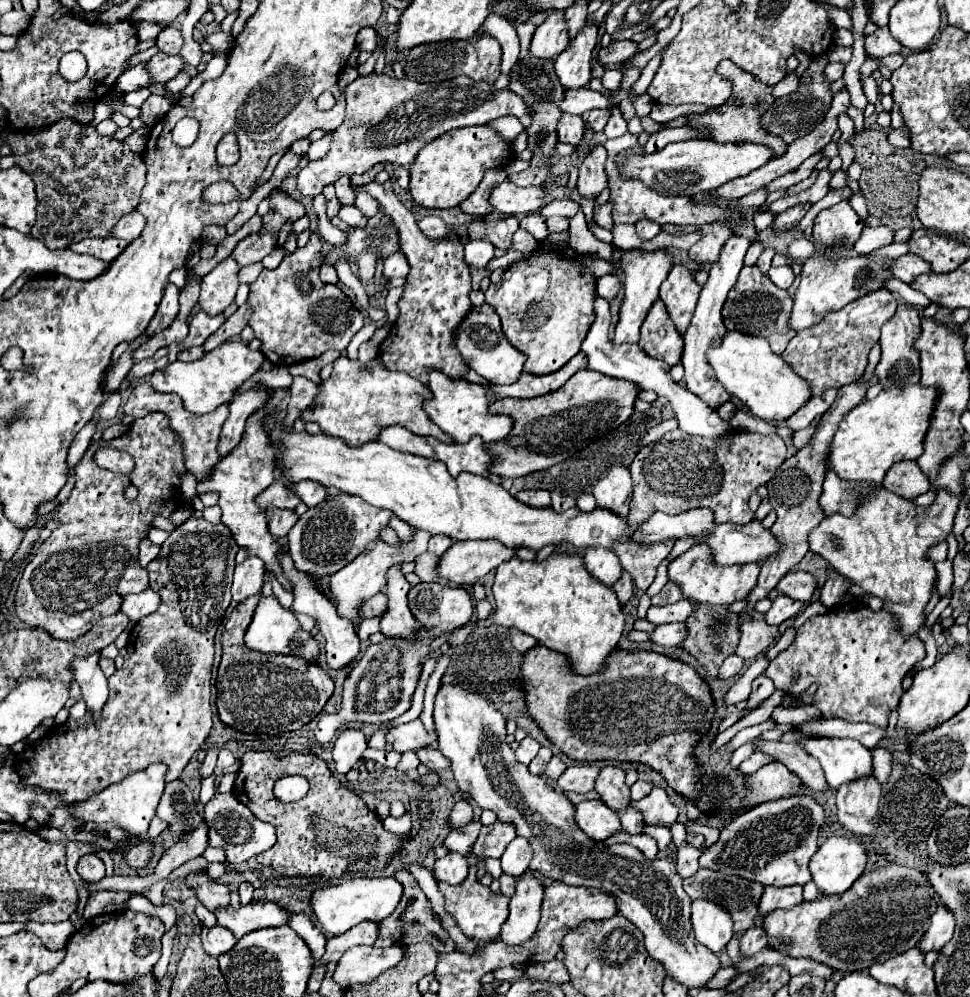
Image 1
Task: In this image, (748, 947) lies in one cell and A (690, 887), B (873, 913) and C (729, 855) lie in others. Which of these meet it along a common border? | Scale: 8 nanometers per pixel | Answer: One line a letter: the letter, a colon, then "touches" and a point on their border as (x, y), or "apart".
A: touches (748, 928)
B: touches (764, 931)
C: apart

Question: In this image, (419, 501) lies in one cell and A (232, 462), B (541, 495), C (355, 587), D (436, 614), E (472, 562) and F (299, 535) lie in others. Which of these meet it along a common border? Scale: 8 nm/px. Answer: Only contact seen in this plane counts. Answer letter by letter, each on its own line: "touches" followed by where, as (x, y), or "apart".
A: touches (269, 435)
B: touches (530, 505)
C: touches (426, 531)
D: apart
E: touches (485, 539)
F: touches (369, 503)

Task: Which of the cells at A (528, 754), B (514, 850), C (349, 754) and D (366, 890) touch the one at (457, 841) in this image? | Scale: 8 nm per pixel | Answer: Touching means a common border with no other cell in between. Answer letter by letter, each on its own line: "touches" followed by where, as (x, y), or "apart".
A: apart
B: apart
C: apart
D: apart

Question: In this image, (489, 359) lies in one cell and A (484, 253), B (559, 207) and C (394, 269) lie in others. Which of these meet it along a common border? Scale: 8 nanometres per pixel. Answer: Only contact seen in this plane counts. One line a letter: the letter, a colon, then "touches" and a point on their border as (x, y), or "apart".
A: apart
B: apart
C: apart

